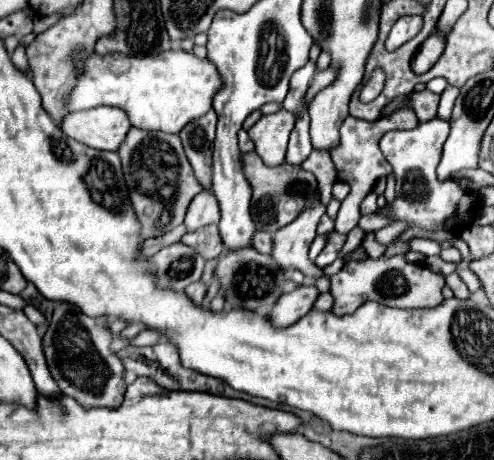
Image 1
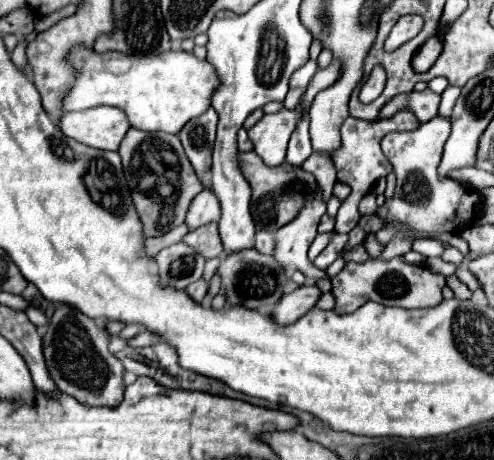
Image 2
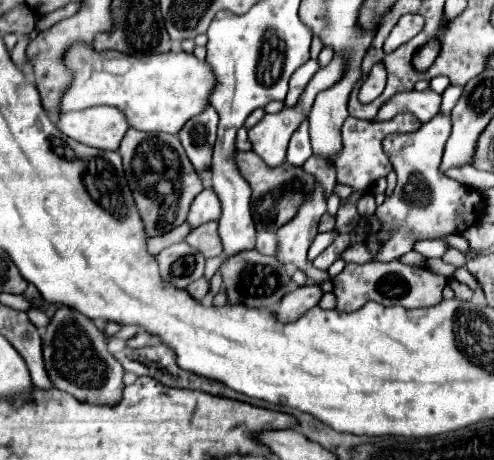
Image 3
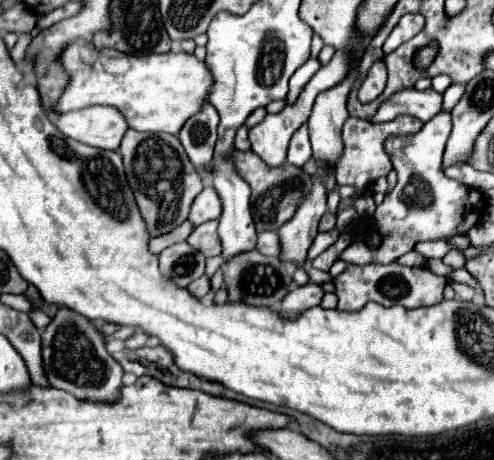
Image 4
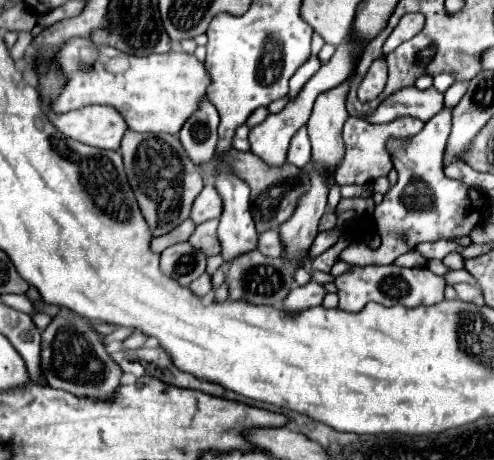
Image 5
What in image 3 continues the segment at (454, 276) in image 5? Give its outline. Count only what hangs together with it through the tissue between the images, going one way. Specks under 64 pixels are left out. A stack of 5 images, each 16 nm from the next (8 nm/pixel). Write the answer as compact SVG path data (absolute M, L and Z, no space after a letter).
M460 266L460 268L456 268L456 272L454 272L454 276L460 280L460 282L464 282L468 288L472 288L472 290L476 290L478 288L478 280L468 272L468 268L466 266Z

